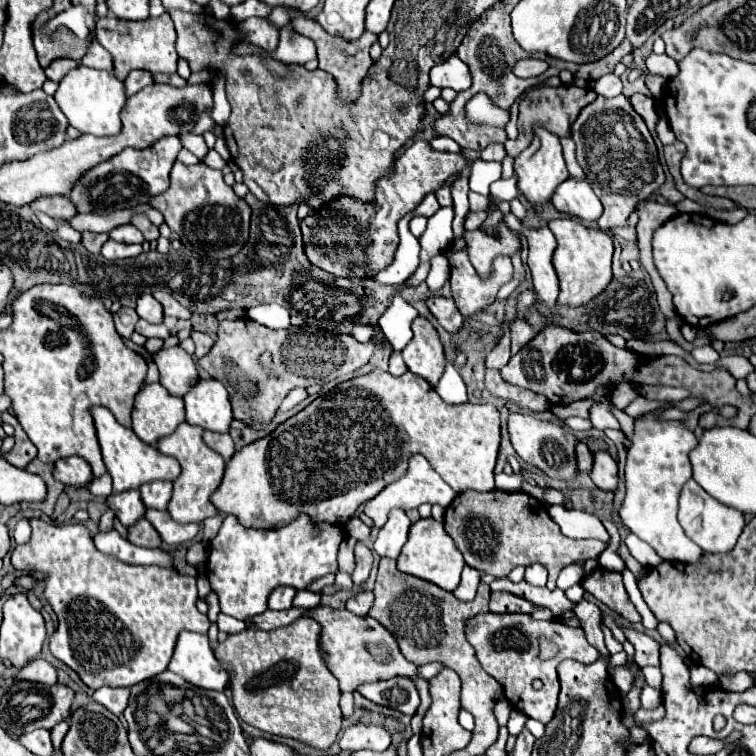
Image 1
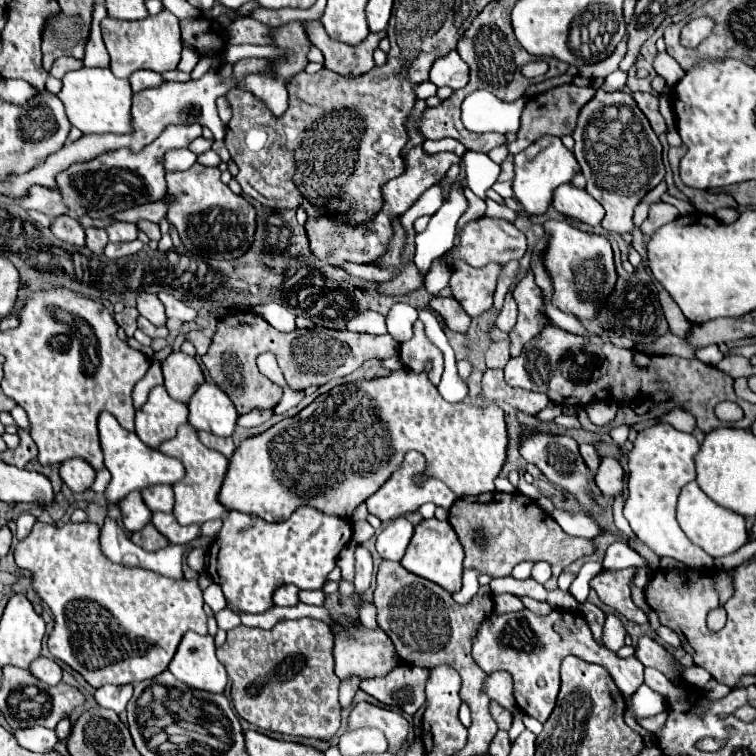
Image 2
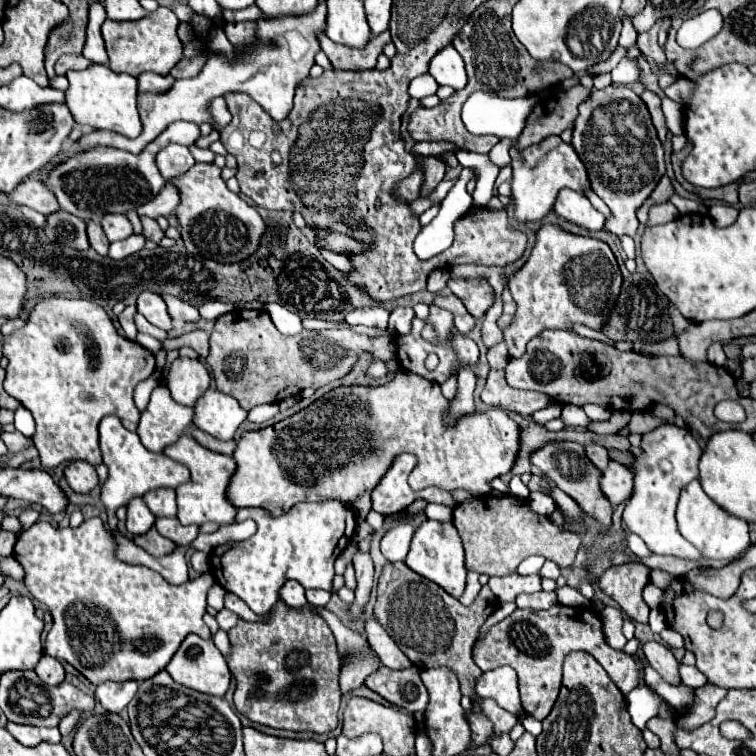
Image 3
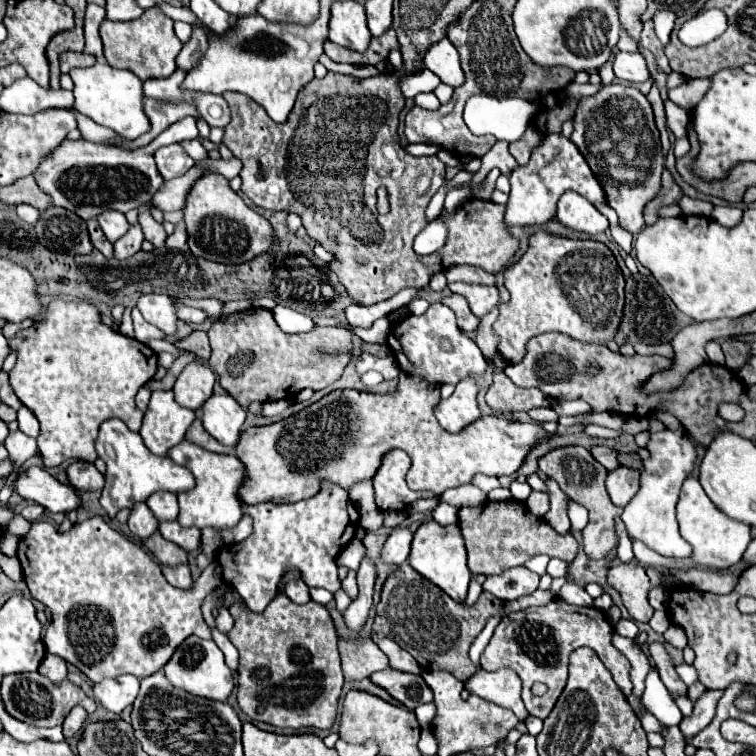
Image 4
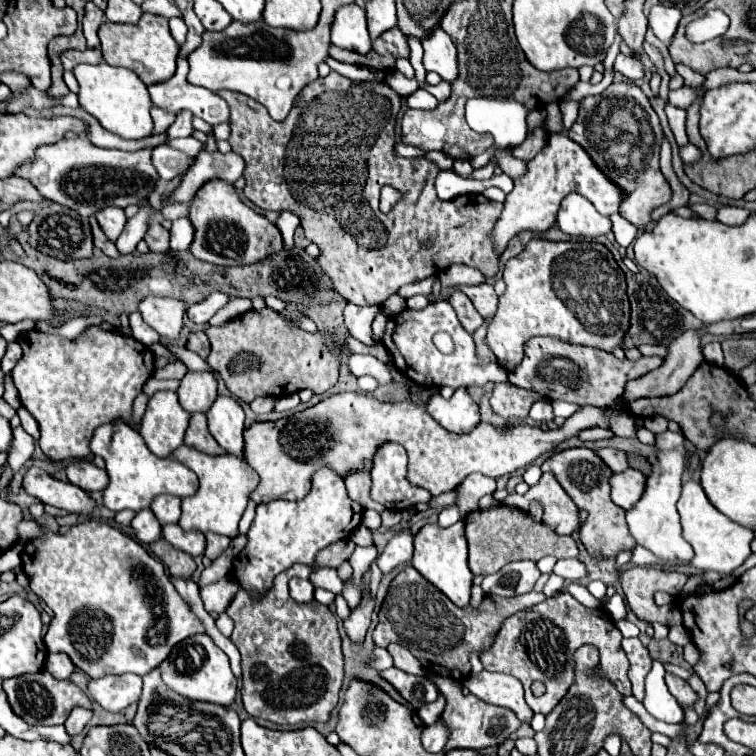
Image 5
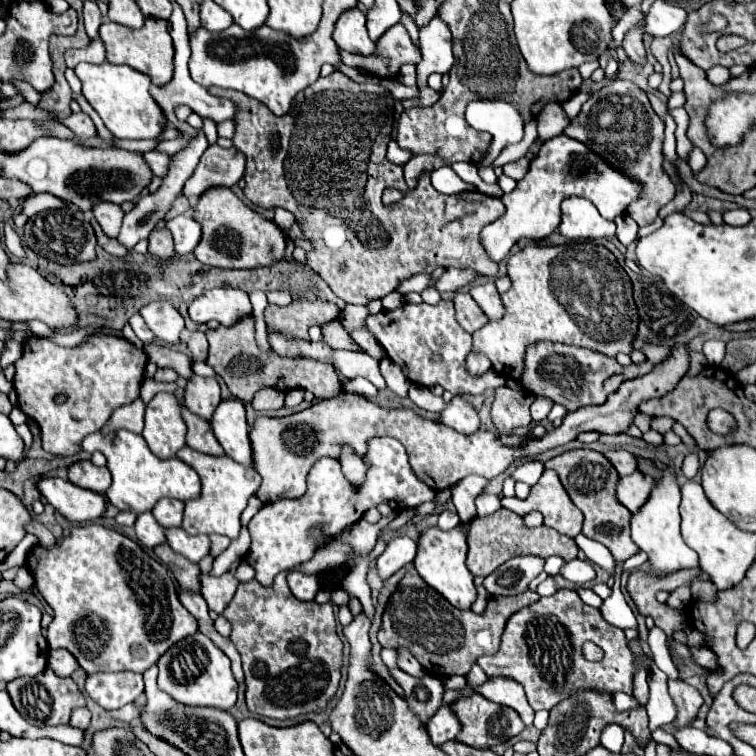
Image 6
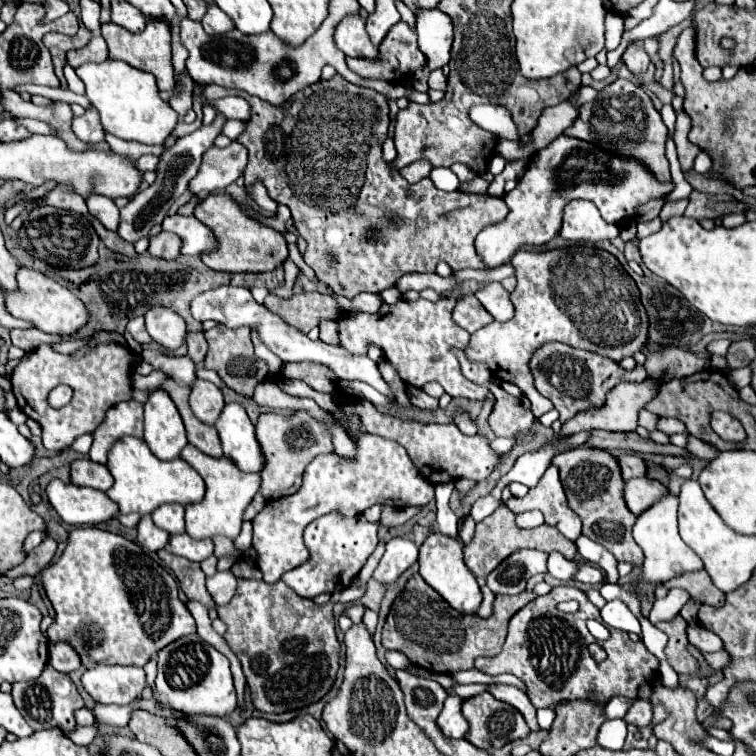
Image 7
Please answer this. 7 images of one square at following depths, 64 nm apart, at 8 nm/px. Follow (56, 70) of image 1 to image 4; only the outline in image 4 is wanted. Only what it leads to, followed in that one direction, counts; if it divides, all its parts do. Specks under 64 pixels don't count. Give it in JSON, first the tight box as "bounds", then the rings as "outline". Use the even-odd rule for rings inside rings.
{"bounds":[60,52,96,72],"outline":[[[62,52],[60,54],[62,72],[70,72],[72,68],[78,68],[78,66],[92,66],[94,62],[96,62],[96,58],[86,52]]]}

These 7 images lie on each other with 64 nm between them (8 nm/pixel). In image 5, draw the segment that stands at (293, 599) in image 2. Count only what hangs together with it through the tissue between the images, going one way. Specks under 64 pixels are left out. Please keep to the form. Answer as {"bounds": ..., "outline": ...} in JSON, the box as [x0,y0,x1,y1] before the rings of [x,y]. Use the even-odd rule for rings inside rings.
{"bounds":[290,578,314,602],"outline":[[[292,578],[290,580],[290,596],[296,602],[312,602],[314,600],[314,584],[310,580]]]}

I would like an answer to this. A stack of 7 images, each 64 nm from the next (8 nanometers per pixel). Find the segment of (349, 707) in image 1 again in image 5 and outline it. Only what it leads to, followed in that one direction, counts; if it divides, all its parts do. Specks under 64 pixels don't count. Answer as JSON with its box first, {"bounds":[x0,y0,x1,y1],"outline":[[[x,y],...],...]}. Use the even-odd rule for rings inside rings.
{"bounds":[372,648,394,670],"outline":[[[374,648],[374,662],[372,662],[372,666],[374,668],[378,668],[378,670],[386,670],[386,668],[390,668],[390,666],[394,666],[394,660],[392,660],[392,656],[390,656],[390,652],[386,650],[386,648]]]}

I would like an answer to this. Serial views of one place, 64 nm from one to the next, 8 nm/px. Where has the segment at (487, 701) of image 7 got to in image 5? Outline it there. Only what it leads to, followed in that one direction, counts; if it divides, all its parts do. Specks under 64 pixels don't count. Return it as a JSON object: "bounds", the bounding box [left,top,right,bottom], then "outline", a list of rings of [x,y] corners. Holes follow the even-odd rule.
{"bounds":[430,676,522,750],"outline":[[[430,676],[430,678],[436,682],[438,690],[446,696],[446,708],[442,712],[442,718],[448,724],[448,728],[452,730],[452,734],[450,734],[444,750],[450,750],[450,748],[482,750],[488,746],[500,746],[506,738],[510,738],[520,728],[522,722],[516,718],[516,714],[512,710],[482,702],[474,694],[464,696],[460,686],[452,678],[446,678],[446,676]]]}

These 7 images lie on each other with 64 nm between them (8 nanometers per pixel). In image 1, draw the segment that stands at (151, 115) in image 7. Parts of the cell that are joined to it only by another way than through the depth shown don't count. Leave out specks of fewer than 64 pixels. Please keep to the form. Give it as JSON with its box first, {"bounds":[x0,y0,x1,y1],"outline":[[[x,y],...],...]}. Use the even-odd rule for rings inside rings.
{"bounds":[54,66,126,136],"outline":[[[78,66],[70,70],[62,80],[54,94],[58,106],[62,108],[64,116],[68,118],[70,126],[80,130],[82,134],[94,134],[94,136],[110,136],[118,134],[122,130],[120,114],[126,106],[126,86],[116,76],[112,76],[106,70],[86,68]]]}

